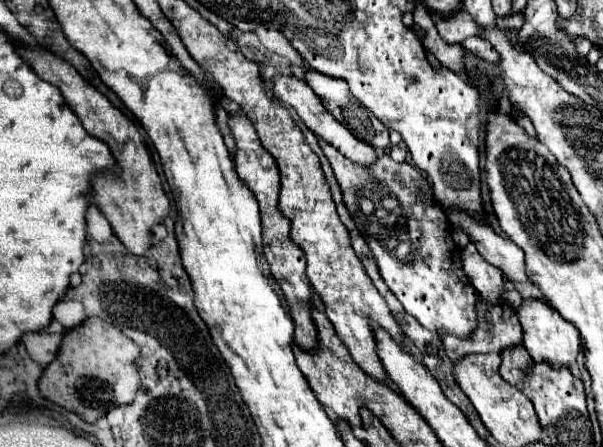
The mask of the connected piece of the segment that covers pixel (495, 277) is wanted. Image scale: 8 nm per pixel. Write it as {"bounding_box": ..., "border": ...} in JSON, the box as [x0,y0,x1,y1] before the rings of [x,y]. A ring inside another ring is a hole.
{"bounding_box":[462,243,507,303],"border":[[[474,243],[466,245],[466,249],[462,251],[462,267],[466,277],[486,303],[496,303],[501,298],[507,278],[478,253]]]}

